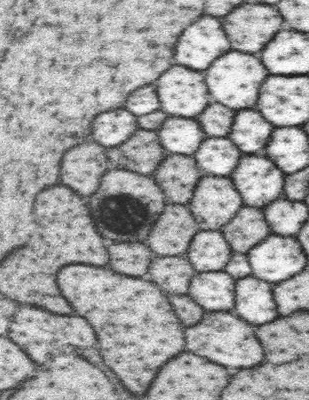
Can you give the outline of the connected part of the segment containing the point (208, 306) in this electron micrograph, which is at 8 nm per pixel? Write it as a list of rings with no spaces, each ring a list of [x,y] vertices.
[[[224,270],[197,272],[190,283],[190,297],[206,311],[230,311],[234,308],[236,280]]]

